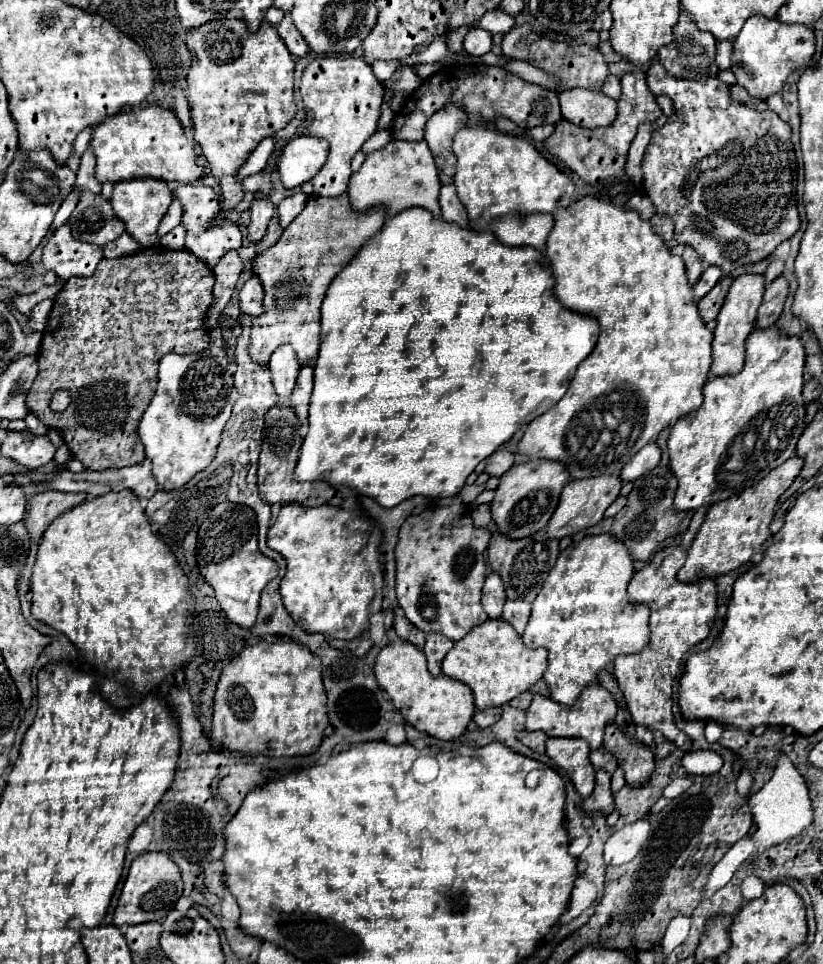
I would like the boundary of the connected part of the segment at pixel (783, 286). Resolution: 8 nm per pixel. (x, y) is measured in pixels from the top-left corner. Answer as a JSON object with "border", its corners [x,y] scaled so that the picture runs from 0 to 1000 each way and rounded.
{"border":[[[953,286],[943,288],[938,295],[931,297],[928,311],[921,322],[921,332],[919,332],[921,340],[933,340],[933,338],[943,336],[943,332],[950,326],[955,307],[957,307],[957,290]]]}

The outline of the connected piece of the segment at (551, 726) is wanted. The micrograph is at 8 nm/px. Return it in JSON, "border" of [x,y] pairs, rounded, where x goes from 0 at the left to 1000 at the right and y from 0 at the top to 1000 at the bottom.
{"border":[[[727,707],[722,710],[714,710],[702,726],[695,730],[695,732],[683,732],[678,728],[673,728],[671,724],[661,724],[656,720],[649,720],[646,722],[646,730],[642,732],[639,737],[639,757],[644,759],[661,759],[663,763],[685,763],[685,766],[710,766],[714,768],[717,776],[724,778],[731,774],[731,763],[734,763],[734,755],[736,755],[736,749],[746,747],[748,743],[748,726],[744,724],[744,720],[731,714]]]}

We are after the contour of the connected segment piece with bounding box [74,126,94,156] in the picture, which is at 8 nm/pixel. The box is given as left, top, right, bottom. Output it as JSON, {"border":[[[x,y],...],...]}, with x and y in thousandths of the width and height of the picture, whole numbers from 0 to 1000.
{"border":[[[107,131],[107,133],[102,133],[95,141],[92,141],[92,147],[90,147],[90,160],[95,160],[95,162],[100,162],[100,158],[107,154],[107,149],[109,149],[109,143],[112,143],[112,131]]]}

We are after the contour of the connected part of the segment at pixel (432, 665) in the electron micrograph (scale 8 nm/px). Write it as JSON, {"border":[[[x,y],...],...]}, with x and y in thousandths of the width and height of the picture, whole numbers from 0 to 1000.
{"border":[[[518,658],[518,668],[515,668],[515,678],[520,685],[520,695],[525,701],[537,699],[537,685],[544,678],[544,674],[552,670],[552,666],[542,660],[535,658]]]}

